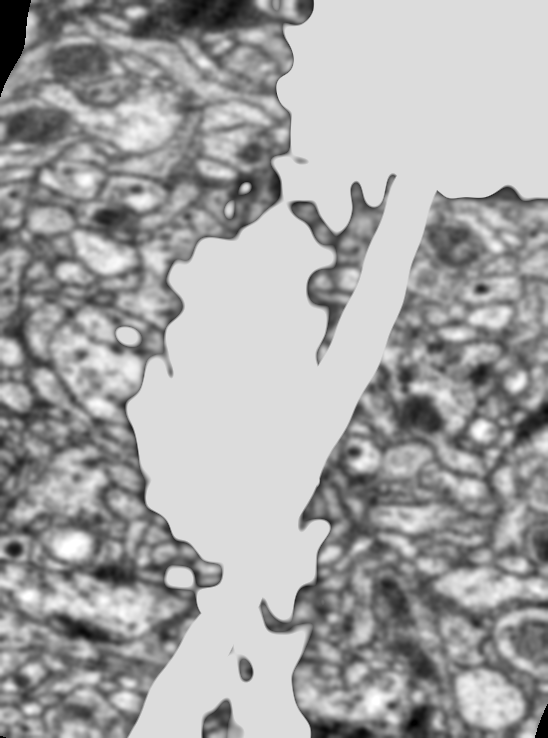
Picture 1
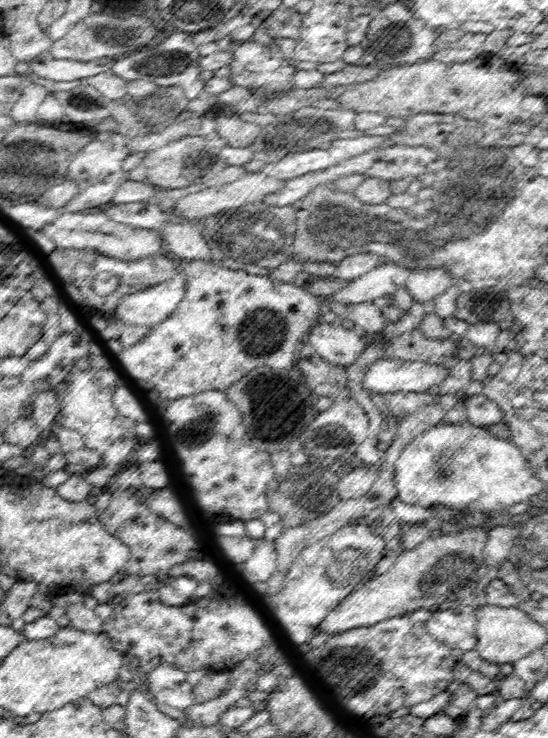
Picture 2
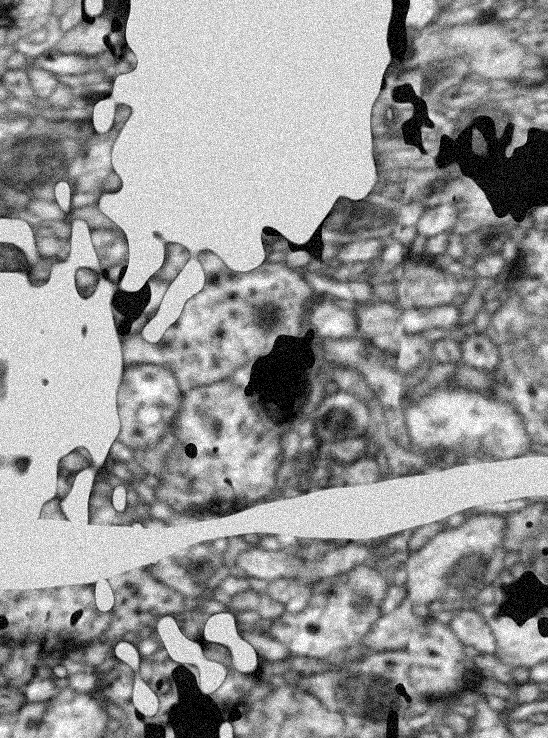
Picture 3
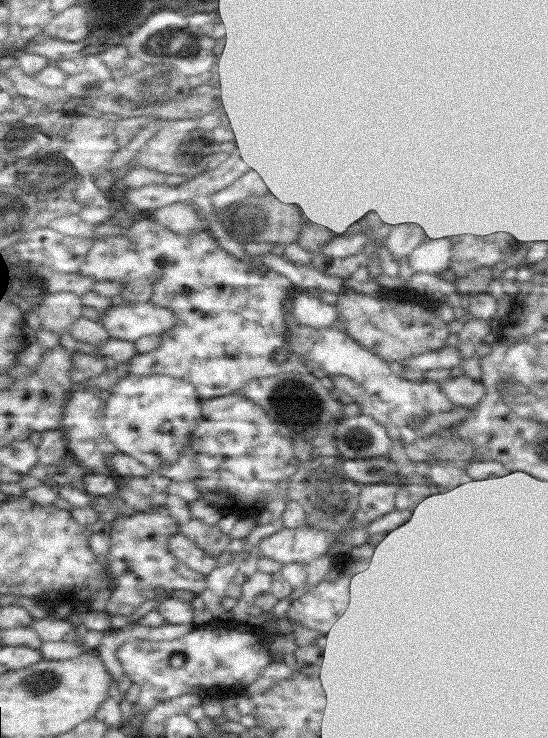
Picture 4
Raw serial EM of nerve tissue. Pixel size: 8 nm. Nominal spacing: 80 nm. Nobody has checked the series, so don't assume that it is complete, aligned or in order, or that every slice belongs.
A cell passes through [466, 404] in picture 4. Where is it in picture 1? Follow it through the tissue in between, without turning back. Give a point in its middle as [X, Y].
[434, 390]

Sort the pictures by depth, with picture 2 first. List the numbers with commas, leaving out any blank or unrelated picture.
2, 3, 4, 1

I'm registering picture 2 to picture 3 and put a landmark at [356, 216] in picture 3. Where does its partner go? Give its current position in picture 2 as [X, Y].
[351, 228]

